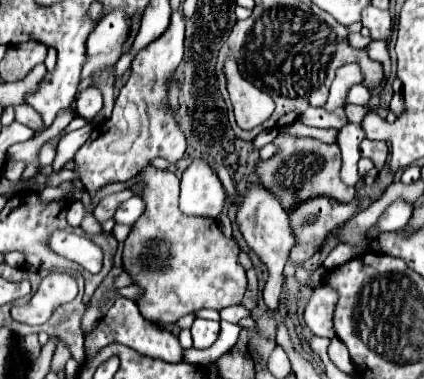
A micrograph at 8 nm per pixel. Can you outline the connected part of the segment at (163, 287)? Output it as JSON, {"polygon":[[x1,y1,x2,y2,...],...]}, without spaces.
{"polygon":[[145,166,137,180,143,184,145,212,133,224,123,244,123,268,143,290,137,298,145,320,169,326,199,308,223,310,241,304,247,288,245,268,239,264,239,244,227,238,213,218,181,214,177,208,179,178,169,170]]}

